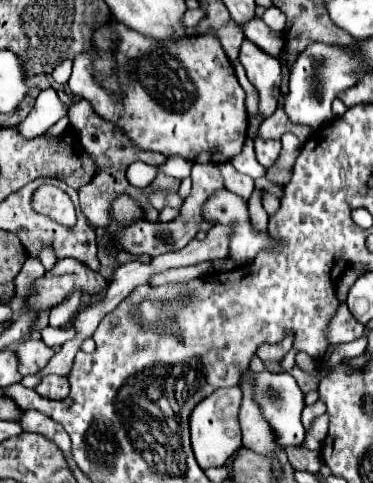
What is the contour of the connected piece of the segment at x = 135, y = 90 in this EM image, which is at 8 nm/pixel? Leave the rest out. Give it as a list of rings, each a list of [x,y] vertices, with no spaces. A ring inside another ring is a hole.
[[[112,22],[112,28],[118,34],[114,62],[122,84],[122,98],[116,98],[94,82],[92,52],[80,54],[74,60],[68,80],[72,94],[88,100],[96,114],[122,128],[142,150],[180,156],[188,162],[200,160],[214,164],[224,164],[240,154],[248,128],[244,90],[214,34],[160,42],[120,22]]]

